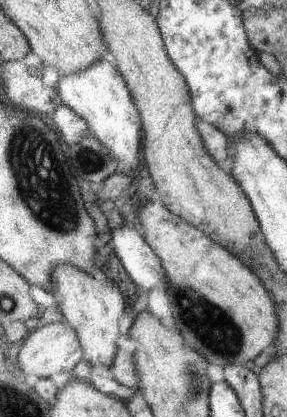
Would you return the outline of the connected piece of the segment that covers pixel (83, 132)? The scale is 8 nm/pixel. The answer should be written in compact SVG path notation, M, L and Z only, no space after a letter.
M63 101L57 102L57 105L55 111L47 119L59 129L60 133L63 133L65 143L75 145L92 135L87 119L83 119Z

